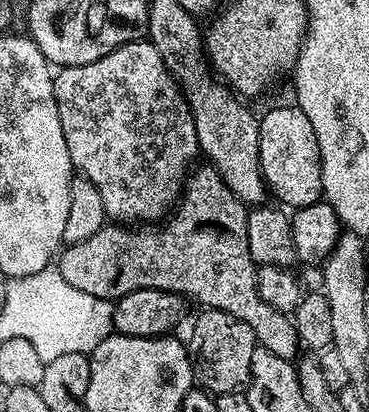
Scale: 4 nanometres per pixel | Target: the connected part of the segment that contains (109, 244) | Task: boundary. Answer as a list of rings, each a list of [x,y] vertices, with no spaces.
[[[200,166],[187,177],[180,201],[165,221],[161,224],[138,224],[133,228],[126,224],[107,224],[100,228],[100,232],[96,232],[96,236],[69,243],[56,258],[60,276],[64,276],[72,288],[80,288],[80,292],[111,300],[144,288],[180,294],[186,300],[195,298],[199,307],[223,310],[244,320],[244,324],[254,329],[255,343],[261,349],[276,352],[276,356],[281,358],[297,359],[300,343],[293,317],[272,308],[272,304],[268,304],[268,300],[264,300],[258,291],[258,266],[248,252],[247,203],[230,191],[214,166]]]

